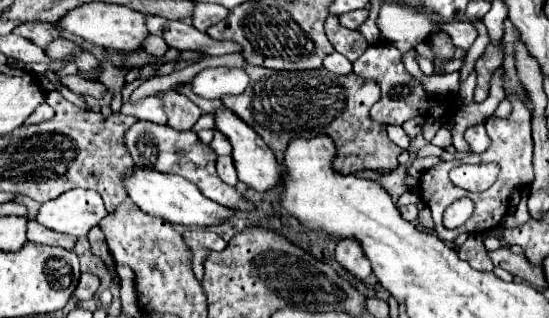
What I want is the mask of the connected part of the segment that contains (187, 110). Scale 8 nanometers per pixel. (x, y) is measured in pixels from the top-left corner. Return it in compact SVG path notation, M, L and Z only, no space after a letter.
M162 91L160 99L164 113L168 115L168 125L172 125L176 131L188 131L202 115L202 109L178 91Z

